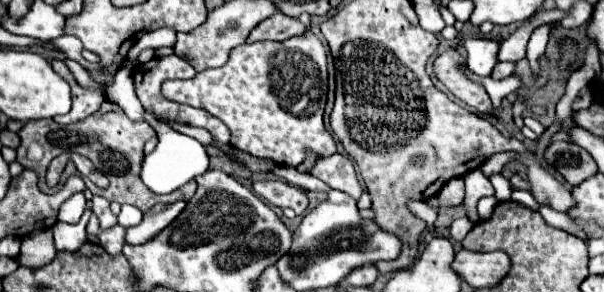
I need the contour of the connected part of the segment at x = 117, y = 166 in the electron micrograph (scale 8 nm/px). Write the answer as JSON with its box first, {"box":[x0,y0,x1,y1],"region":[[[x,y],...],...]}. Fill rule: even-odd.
{"box":[17,100,195,212],"region":[[[105,100],[101,104],[101,108],[91,114],[89,118],[85,118],[83,122],[77,124],[57,124],[53,120],[29,120],[19,132],[21,144],[17,148],[17,162],[25,168],[25,170],[33,170],[39,176],[39,188],[45,192],[45,170],[49,166],[49,162],[63,154],[63,152],[77,152],[85,158],[89,158],[99,172],[103,172],[109,178],[109,188],[101,190],[95,184],[87,184],[87,188],[97,194],[107,198],[109,202],[119,202],[119,204],[133,204],[137,208],[141,208],[143,212],[147,212],[149,208],[153,208],[155,204],[173,204],[173,202],[187,202],[193,194],[195,194],[195,180],[187,182],[185,186],[181,186],[177,190],[165,196],[155,194],[143,184],[139,172],[141,172],[141,162],[143,162],[143,146],[149,138],[155,136],[155,130],[147,124],[147,122],[131,122],[125,112]]]}

